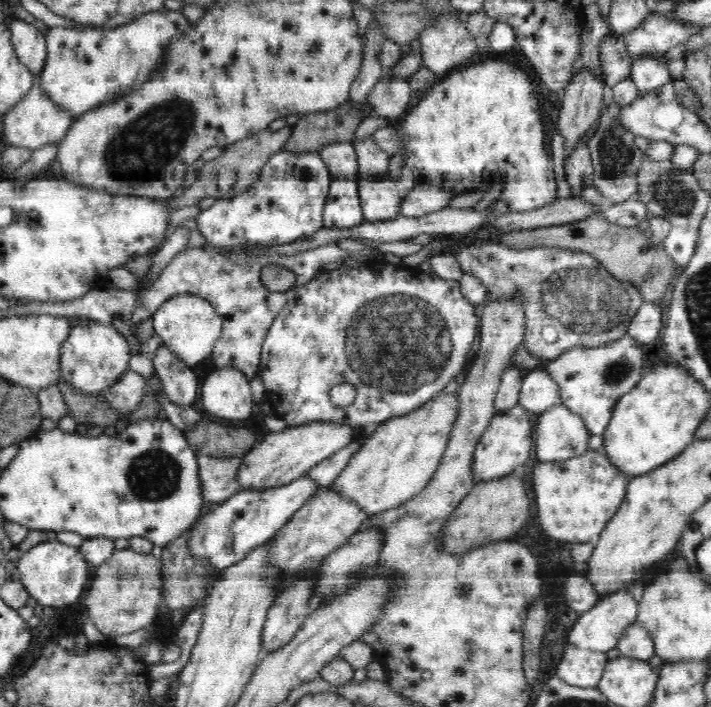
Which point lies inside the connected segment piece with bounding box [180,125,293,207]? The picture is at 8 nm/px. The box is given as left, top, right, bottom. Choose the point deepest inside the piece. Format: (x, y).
(230, 174)

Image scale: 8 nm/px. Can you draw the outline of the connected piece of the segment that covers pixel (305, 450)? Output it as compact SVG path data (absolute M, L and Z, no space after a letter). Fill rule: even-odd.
M326 423L301 426L296 429L287 426L282 432L270 433L262 440L261 445L250 449L246 454L236 479L239 490L264 492L306 477L306 472L310 468L314 468L322 460L328 460L332 454L348 446L357 433L359 432L352 431L344 425L338 427L338 425L326 425Z

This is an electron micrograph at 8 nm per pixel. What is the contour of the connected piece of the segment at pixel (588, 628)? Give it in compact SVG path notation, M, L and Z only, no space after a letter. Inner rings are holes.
M628 592L609 594L600 602L590 607L589 611L580 614L576 622L568 632L568 644L578 648L606 653L617 646L617 642L630 626L634 625L638 614L638 596L632 596Z

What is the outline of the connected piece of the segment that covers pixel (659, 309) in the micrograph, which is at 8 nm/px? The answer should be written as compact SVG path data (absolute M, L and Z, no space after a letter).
M643 301L626 330L636 345L654 343L661 336L664 327L663 310L665 308L660 304Z

